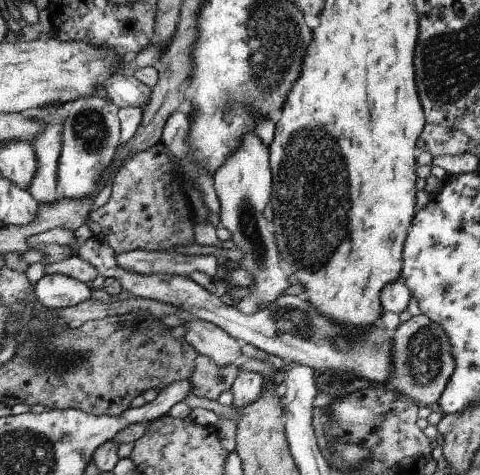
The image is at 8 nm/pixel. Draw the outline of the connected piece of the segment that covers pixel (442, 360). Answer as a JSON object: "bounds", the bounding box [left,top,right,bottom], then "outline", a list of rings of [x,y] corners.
{"bounds":[387,314,455,409],"outline":[[[425,314],[411,316],[401,322],[394,331],[393,350],[391,350],[391,368],[393,376],[387,380],[396,392],[406,395],[418,406],[436,409],[437,400],[453,374],[455,366],[451,358],[449,338],[445,336],[443,328],[429,320]]]}

